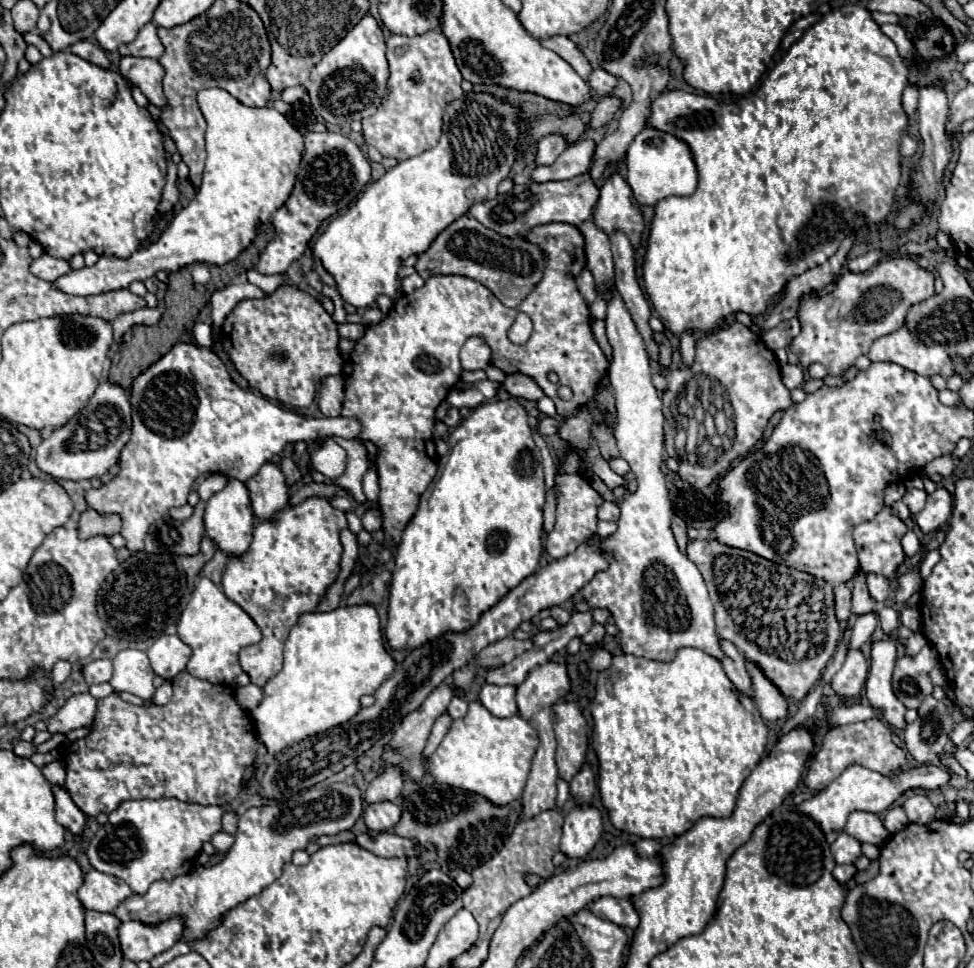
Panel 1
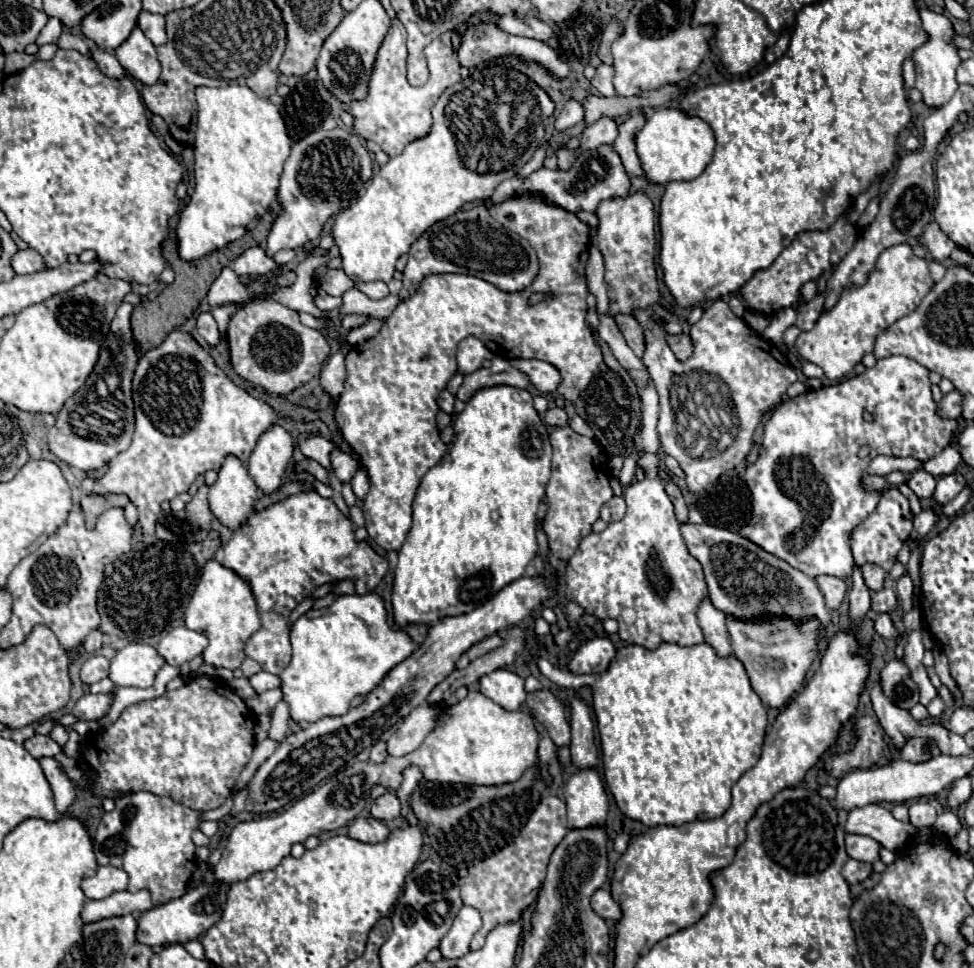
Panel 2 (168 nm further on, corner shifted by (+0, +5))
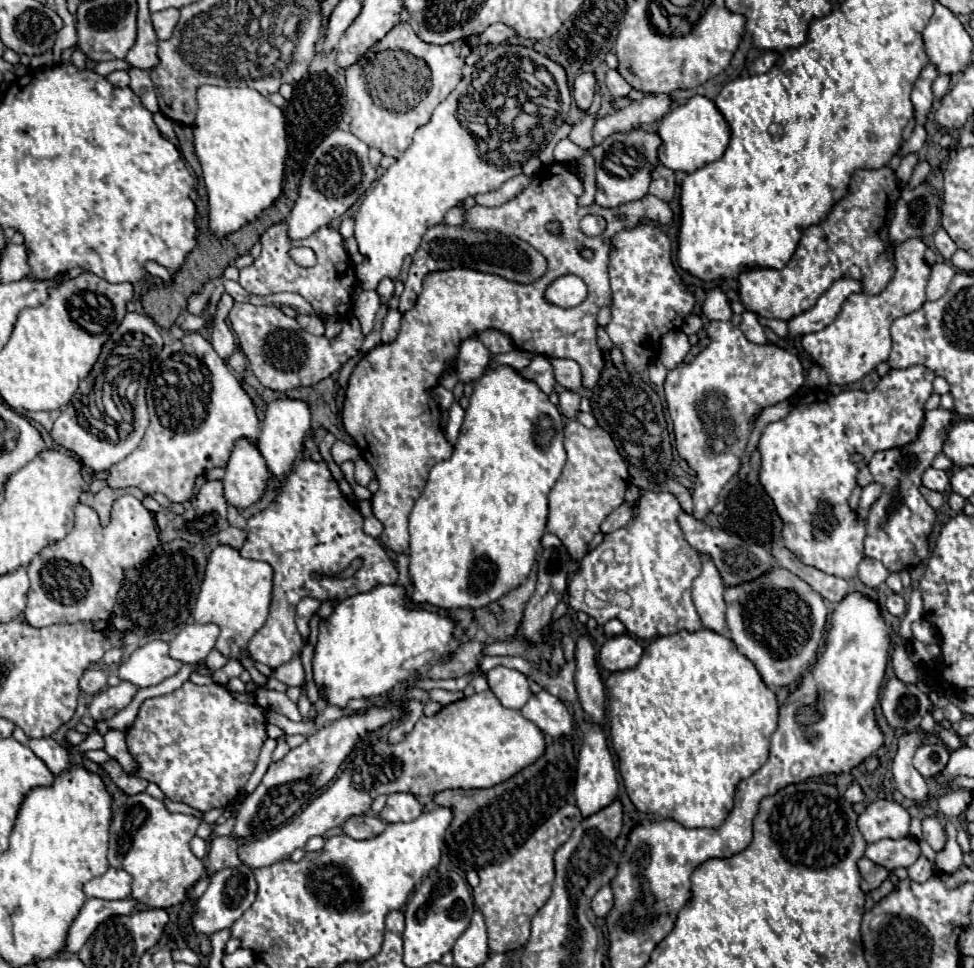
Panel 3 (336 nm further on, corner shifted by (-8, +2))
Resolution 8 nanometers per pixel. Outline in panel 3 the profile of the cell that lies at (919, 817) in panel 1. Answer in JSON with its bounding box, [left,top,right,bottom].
[923,816,945,852]

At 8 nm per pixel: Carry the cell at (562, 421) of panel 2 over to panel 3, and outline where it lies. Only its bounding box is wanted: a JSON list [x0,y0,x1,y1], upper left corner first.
[559,390,581,418]

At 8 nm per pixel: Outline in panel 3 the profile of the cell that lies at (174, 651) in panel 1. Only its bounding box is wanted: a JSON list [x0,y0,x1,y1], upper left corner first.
[171,624,219,662]

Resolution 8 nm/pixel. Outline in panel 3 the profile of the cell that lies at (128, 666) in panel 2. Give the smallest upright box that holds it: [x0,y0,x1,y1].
[117,640,181,688]

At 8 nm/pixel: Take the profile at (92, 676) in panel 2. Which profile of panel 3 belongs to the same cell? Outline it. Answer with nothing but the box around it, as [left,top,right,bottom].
[79,668,109,696]

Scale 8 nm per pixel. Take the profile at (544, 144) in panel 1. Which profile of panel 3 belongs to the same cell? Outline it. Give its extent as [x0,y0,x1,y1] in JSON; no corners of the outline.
[573,72,595,110]

